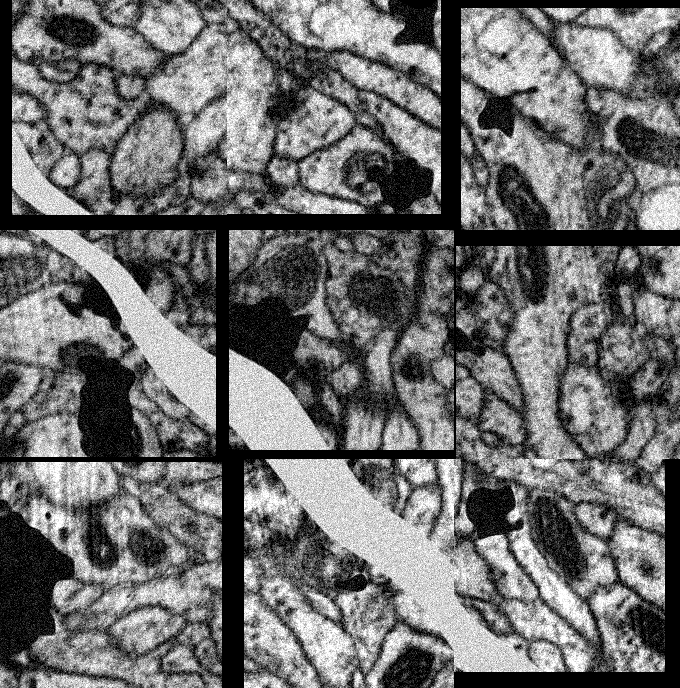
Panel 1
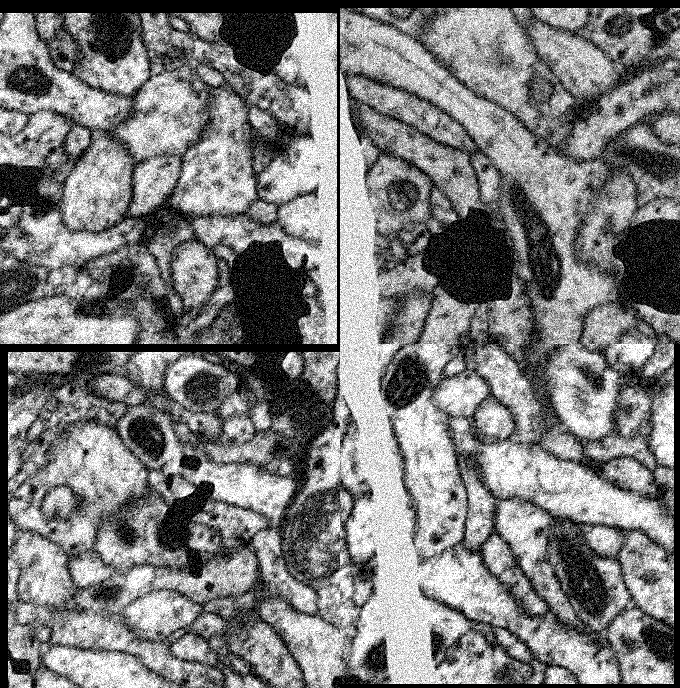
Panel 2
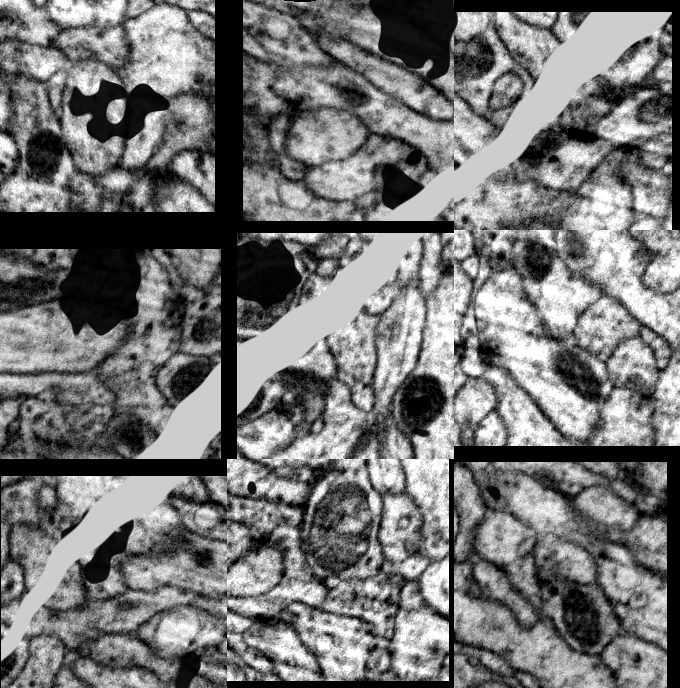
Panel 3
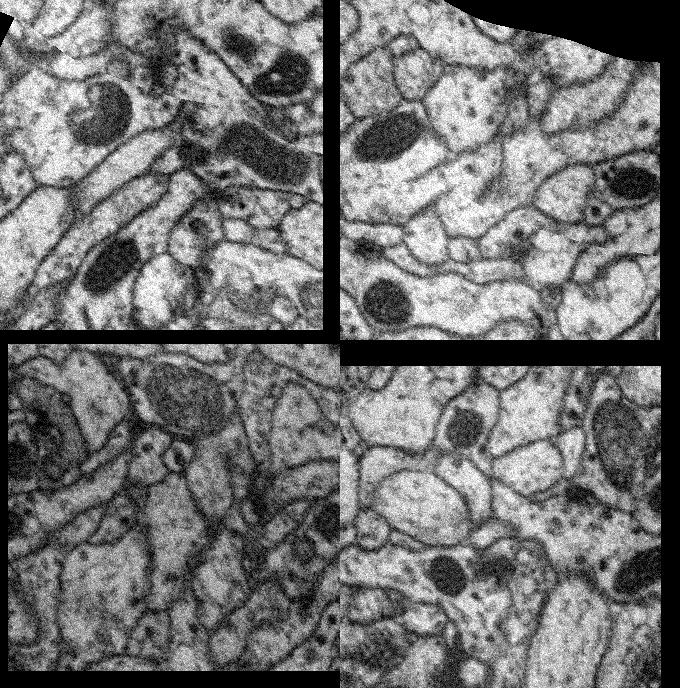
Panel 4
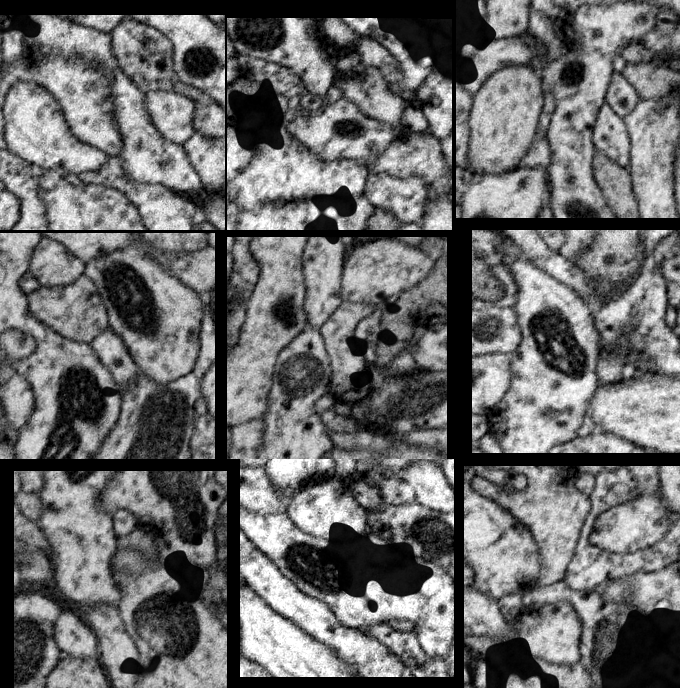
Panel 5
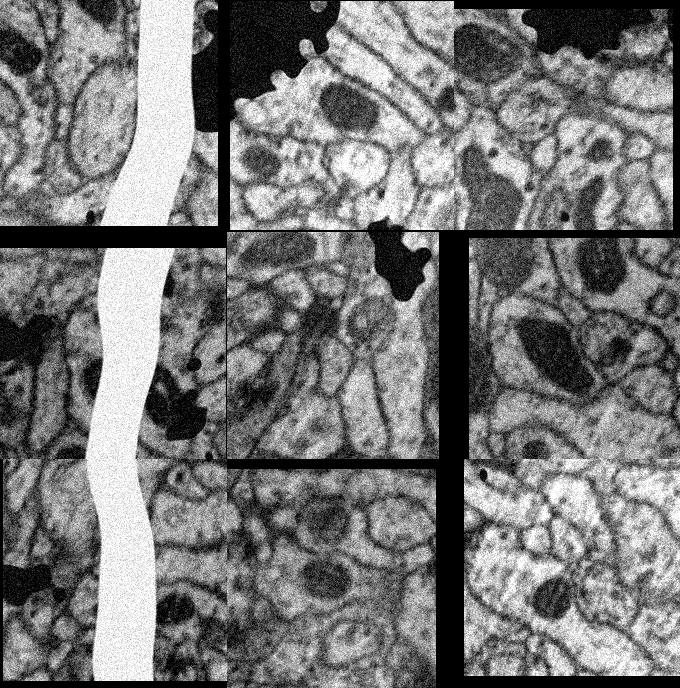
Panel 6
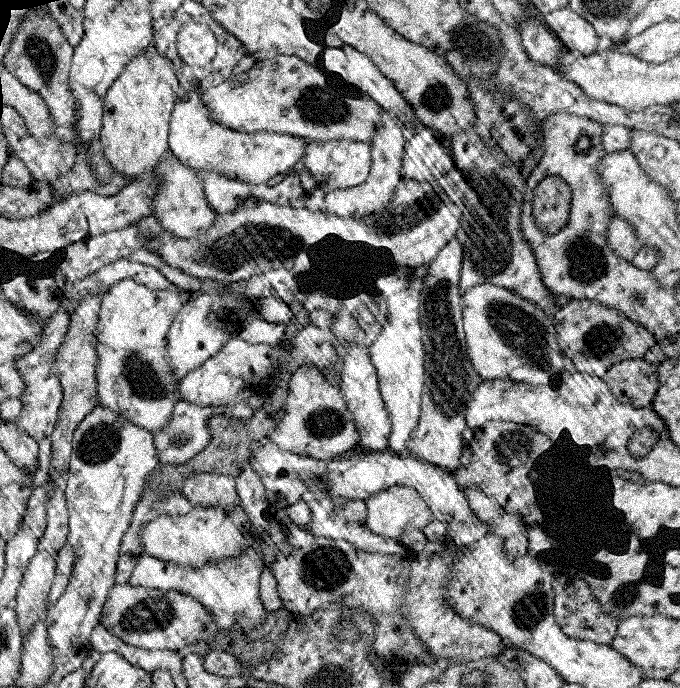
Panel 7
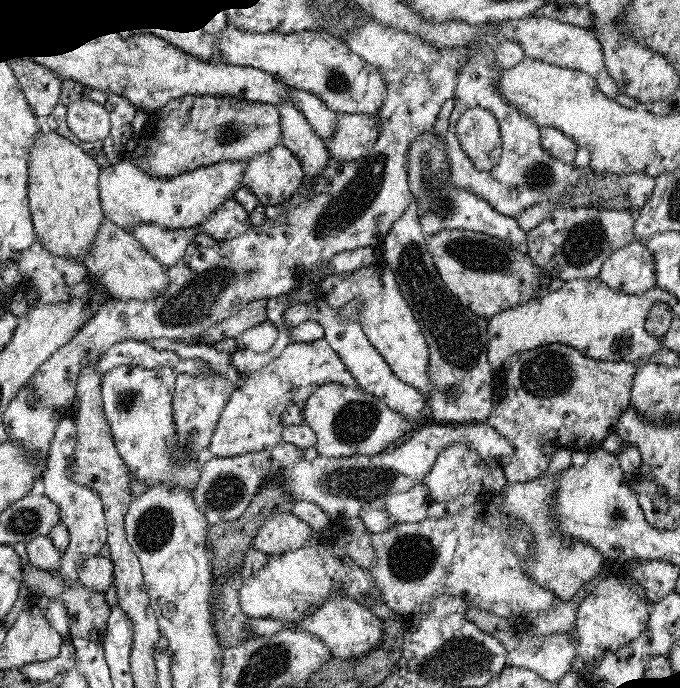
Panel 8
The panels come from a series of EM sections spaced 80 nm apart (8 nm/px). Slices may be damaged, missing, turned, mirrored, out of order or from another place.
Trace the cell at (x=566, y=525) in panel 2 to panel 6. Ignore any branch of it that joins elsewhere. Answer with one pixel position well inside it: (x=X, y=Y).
(x=599, y=597)

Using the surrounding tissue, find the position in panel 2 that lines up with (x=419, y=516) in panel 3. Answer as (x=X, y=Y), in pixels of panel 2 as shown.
(x=417, y=504)

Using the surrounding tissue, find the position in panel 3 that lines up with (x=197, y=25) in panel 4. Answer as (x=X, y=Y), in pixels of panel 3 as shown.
(x=594, y=171)

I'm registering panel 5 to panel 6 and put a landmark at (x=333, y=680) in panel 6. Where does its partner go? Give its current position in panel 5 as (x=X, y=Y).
(x=647, y=492)

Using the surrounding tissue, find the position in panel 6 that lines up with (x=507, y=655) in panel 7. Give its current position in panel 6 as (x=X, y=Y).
(x=532, y=643)

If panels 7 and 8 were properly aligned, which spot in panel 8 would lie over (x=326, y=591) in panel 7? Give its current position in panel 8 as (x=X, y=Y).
(x=421, y=578)

